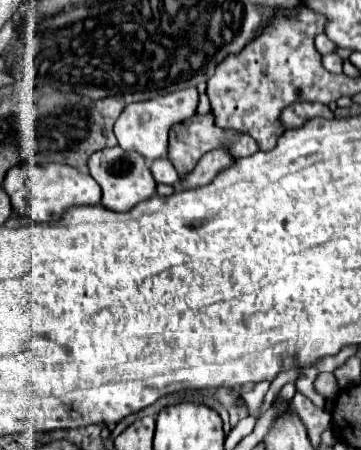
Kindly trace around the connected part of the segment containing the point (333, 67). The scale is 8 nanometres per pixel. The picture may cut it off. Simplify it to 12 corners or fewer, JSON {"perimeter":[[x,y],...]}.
{"perimeter":[[324,55],[322,63],[330,73],[342,73],[342,59]]}

